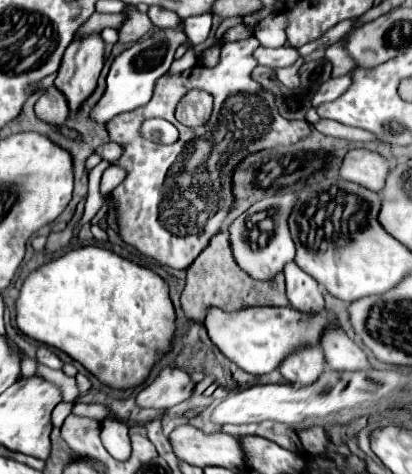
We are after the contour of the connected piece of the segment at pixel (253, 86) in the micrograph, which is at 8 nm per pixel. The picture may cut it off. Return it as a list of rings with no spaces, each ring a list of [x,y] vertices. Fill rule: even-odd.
[[[255,35],[235,41],[235,43],[225,43],[221,49],[221,59],[215,67],[209,69],[203,65],[195,65],[189,69],[189,73],[183,71],[177,77],[175,75],[161,77],[161,81],[157,81],[155,93],[147,105],[143,105],[141,109],[129,111],[129,113],[121,113],[105,125],[111,141],[121,143],[125,149],[121,161],[117,161],[117,165],[127,169],[127,177],[117,189],[113,189],[119,227],[121,227],[121,239],[125,243],[133,245],[139,253],[153,257],[161,265],[169,265],[175,269],[187,269],[199,257],[199,253],[209,245],[209,239],[221,229],[229,211],[237,207],[237,199],[233,197],[233,173],[245,157],[249,157],[261,149],[295,145],[311,133],[311,127],[307,121],[289,121],[289,119],[281,117],[277,111],[277,105],[275,105],[275,95],[269,89],[263,89],[251,77],[251,71],[257,67],[257,59],[253,57],[257,47],[259,47],[259,39]],[[191,89],[203,89],[203,91],[211,93],[215,99],[213,113],[211,113],[209,121],[201,127],[185,127],[175,119],[177,103]],[[137,117],[163,117],[163,119],[171,121],[179,129],[179,139],[173,145],[159,145],[159,143],[137,137]],[[199,147],[207,147],[205,157],[197,153]]]

